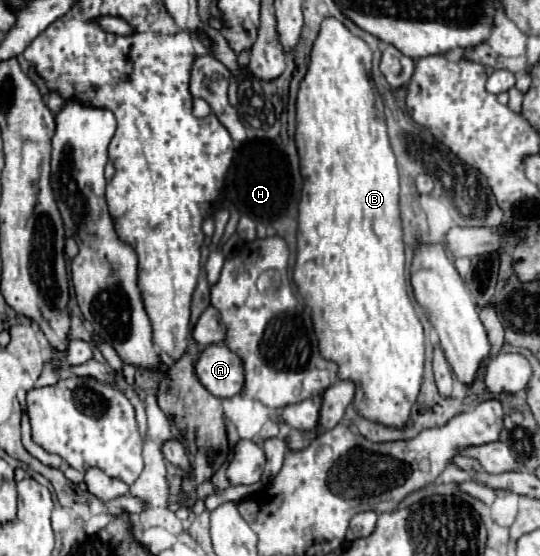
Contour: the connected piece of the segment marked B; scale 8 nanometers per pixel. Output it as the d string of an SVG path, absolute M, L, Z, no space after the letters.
M333 17L321 23L309 71L297 95L297 133L303 193L299 203L297 263L293 281L311 307L323 359L337 363L339 379L355 383L353 409L383 427L403 429L417 401L425 367L423 327L407 295L403 231L399 219L399 175L387 139L383 101L371 79L371 49Z

